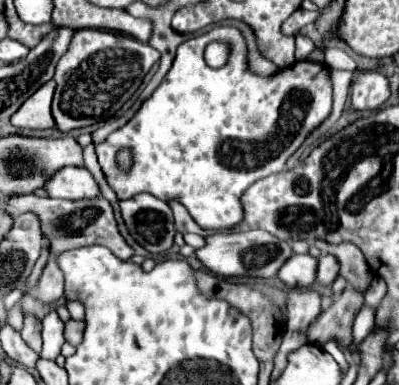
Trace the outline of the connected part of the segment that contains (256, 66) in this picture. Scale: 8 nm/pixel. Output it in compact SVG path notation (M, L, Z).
M240 20L232 21L232 24L241 31L246 40L249 69L253 73L261 73L261 75L273 75L273 73L279 73L279 71L277 71L277 65L273 65L271 61L267 61L265 57L259 55L256 37L251 27Z

